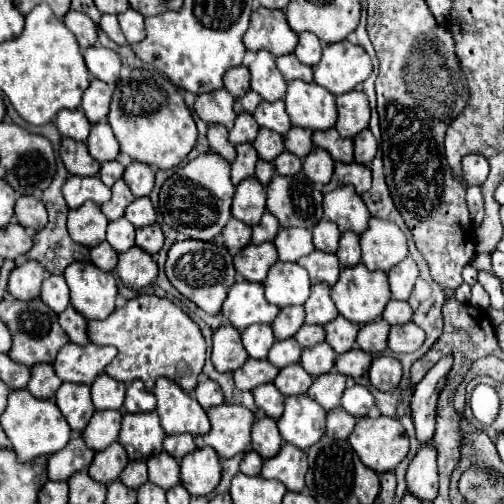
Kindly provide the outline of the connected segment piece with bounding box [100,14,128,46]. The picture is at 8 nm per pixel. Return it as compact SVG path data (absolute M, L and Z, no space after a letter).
M104 14L102 20L100 20L100 28L102 28L102 30L110 36L110 40L114 40L116 44L120 44L120 46L128 46L128 40L124 38L124 34L122 34L122 30L120 30L120 26L118 26L116 16L112 16L112 14Z

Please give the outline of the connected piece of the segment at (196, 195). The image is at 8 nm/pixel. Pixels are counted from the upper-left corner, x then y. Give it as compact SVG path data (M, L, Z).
M200 154L178 168L160 188L160 212L164 222L194 240L214 240L230 220L234 184L230 182L230 164L218 154Z

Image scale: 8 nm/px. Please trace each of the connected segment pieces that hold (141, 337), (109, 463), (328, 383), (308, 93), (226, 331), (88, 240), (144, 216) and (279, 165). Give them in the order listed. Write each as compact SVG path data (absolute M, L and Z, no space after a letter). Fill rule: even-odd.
M140 294L128 300L124 308L116 308L108 318L90 320L88 338L94 344L112 344L118 348L116 358L106 368L108 376L124 384L138 378L148 390L154 388L158 376L166 376L184 392L192 392L206 360L206 340L198 324L174 302L154 294Z
M114 442L106 450L96 452L96 456L88 468L88 474L96 482L110 484L110 482L118 480L118 476L126 468L126 464L128 464L128 456L126 456L124 446L120 442Z
M328 372L314 380L312 388L308 390L308 396L312 396L312 400L316 400L324 410L334 410L340 406L344 388L346 388L346 376L338 372Z
M302 80L288 82L288 92L284 102L292 126L316 132L332 128L338 120L334 96L316 82L302 82ZM296 122L306 122L306 124L296 124ZM308 122L318 122L318 124L308 124Z
M230 324L220 326L212 336L212 362L218 372L234 372L240 368L248 354L244 352L244 346L240 342L240 332L232 328Z
M84 202L80 208L68 212L68 232L74 242L94 248L106 238L108 218L94 202Z
M136 198L132 204L128 204L124 216L126 216L136 228L154 224L154 220L156 220L156 212L154 212L154 206L152 206L150 198Z
M282 152L276 160L274 160L274 166L278 170L278 174L284 174L284 176L294 176L302 170L302 162L298 156L294 156L292 152Z

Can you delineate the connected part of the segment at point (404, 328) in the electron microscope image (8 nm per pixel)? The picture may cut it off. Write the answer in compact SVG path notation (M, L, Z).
M414 322L402 324L402 326L392 326L388 334L388 348L394 354L404 354L404 352L414 352L422 346L424 342L424 330L416 326Z

